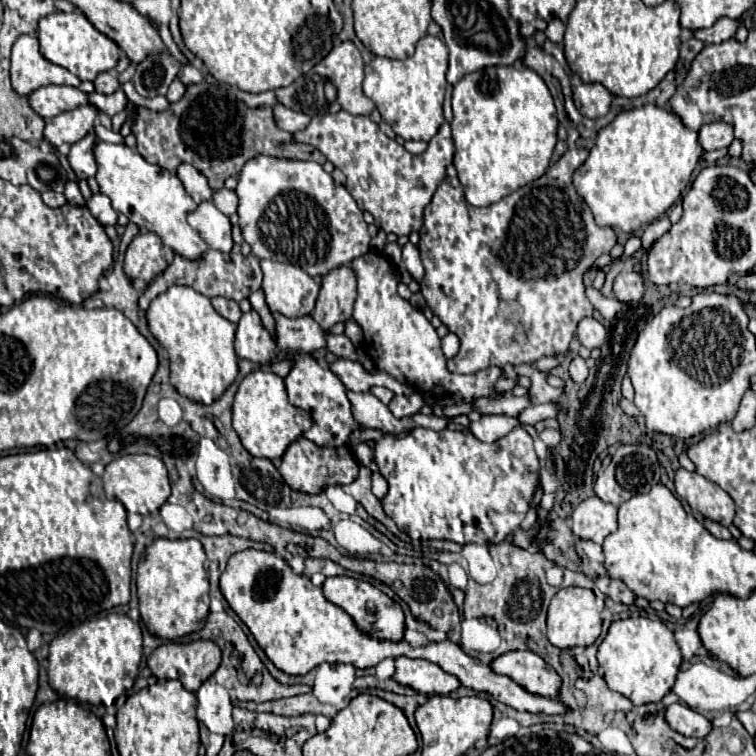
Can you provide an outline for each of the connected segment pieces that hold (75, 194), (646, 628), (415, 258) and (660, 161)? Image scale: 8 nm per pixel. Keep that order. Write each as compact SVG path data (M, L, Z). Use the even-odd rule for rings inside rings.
M67 181L63 195L65 195L65 199L67 199L69 205L79 205L79 207L85 205L85 199L83 199L83 195L81 195L81 191L79 191L79 187L77 187L75 181Z
M627 617L613 621L597 651L598 673L603 675L609 689L627 697L633 705L657 703L673 687L677 669L683 661L673 633L667 625L647 617Z
M407 243L402 247L400 268L404 268L413 279L421 281L423 277L423 265L421 265L421 257L419 257L419 249L413 243Z
M643 105L639 109L619 113L607 127L597 133L595 145L591 147L587 161L573 173L573 185L593 211L593 217L599 227L633 233L663 215L679 199L681 191L691 179L693 169L701 159L701 153L703 149L699 147L697 133L681 125L679 117L675 117L667 109Z

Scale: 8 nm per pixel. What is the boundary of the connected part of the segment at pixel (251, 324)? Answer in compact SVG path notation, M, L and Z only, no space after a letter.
M251 309L243 313L237 323L235 335L235 351L241 359L249 359L255 363L269 363L275 357L275 341L271 333L263 327L261 317Z

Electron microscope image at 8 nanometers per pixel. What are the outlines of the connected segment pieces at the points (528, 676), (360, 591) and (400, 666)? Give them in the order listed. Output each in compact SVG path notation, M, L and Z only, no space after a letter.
M511 651L497 657L491 663L495 673L507 675L517 681L529 693L537 693L541 697L557 699L561 689L561 677L557 671L547 665L539 655L533 651Z
M327 577L323 583L323 595L333 605L341 607L351 619L355 621L357 629L373 639L379 641L401 641L405 633L405 615L399 603L395 603L391 597L387 597L383 591L379 591L375 585L353 579L353 577Z
M397 657L395 659L397 673L393 679L401 685L407 685L425 695L449 695L459 689L459 679L451 673L445 673L437 663L427 659L411 659Z

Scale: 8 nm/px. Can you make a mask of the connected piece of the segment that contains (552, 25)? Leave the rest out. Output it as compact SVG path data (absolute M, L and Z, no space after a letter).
M551 17L551 21L547 23L547 29L545 29L545 35L551 41L561 43L563 41L563 33L565 33L565 23L559 17Z

